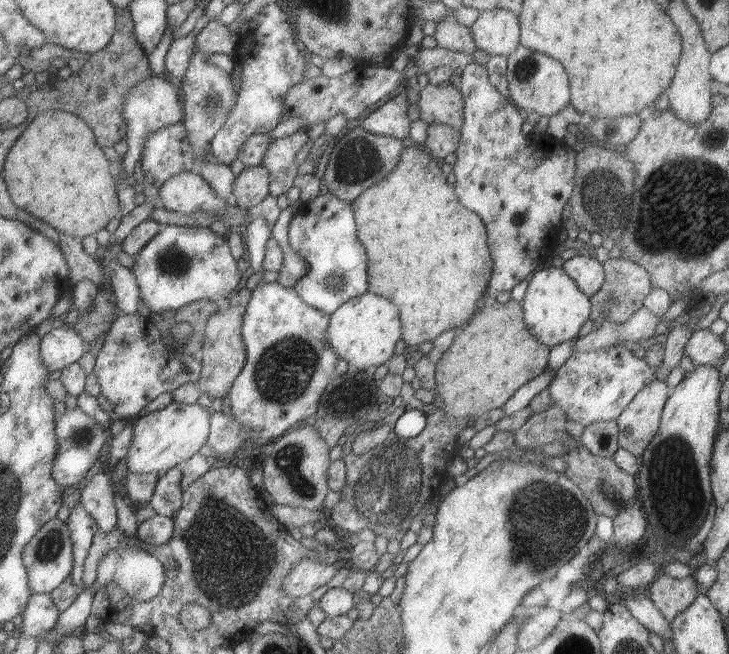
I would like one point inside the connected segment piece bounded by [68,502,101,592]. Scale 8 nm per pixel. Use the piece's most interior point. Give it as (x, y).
(84, 526)

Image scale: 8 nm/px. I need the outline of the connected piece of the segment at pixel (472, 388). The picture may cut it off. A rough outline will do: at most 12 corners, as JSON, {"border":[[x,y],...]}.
{"border":[[495,300],[437,364],[454,418],[548,370],[522,301]]}

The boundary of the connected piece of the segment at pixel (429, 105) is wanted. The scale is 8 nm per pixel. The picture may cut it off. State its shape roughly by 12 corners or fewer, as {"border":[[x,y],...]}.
{"border":[[458,81],[429,84],[419,104],[431,125],[463,129],[466,98]]}

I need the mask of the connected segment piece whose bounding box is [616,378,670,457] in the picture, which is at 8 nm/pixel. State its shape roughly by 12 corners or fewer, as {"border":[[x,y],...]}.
{"border":[[656,378],[617,418],[618,444],[642,456],[661,423],[667,380]]}

